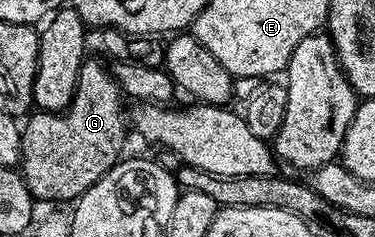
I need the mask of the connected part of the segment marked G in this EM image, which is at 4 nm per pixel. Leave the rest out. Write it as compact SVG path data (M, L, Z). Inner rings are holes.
M95 56L84 57L75 95L65 110L35 112L22 123L18 165L36 201L76 201L124 157L127 130L129 134L125 110L123 114L125 95L115 75L99 61Z

